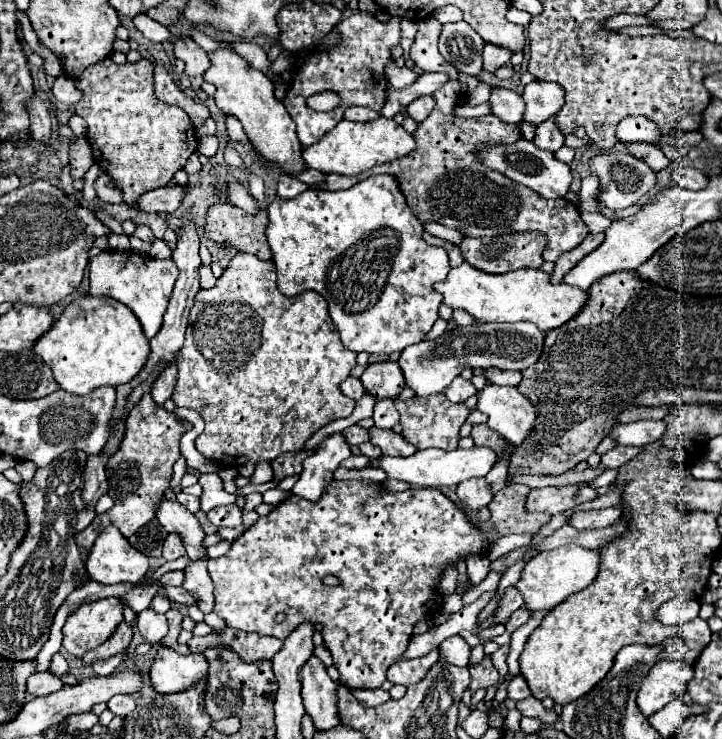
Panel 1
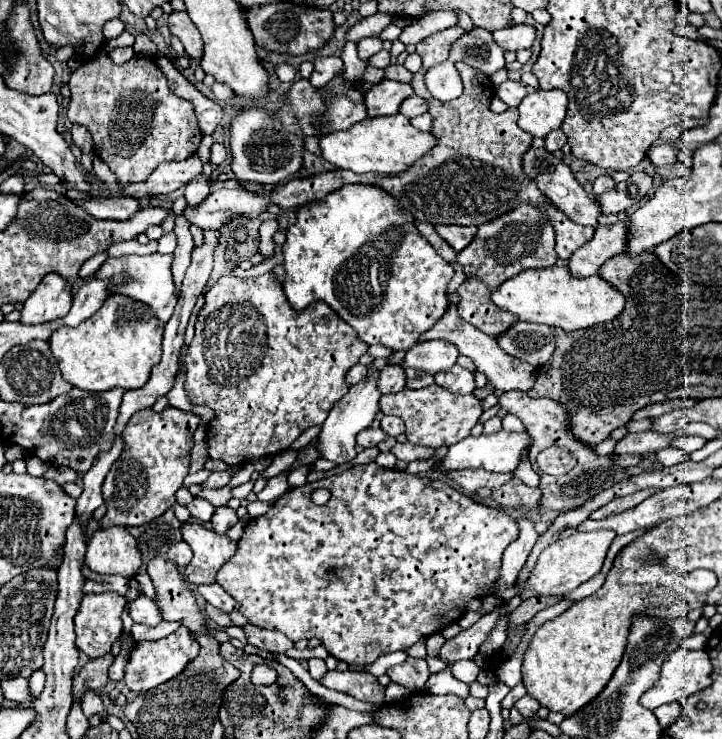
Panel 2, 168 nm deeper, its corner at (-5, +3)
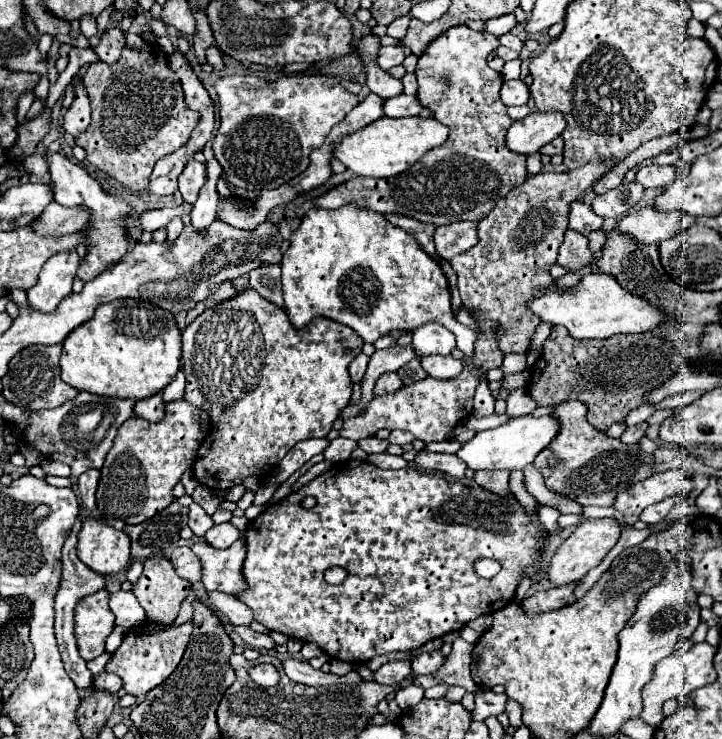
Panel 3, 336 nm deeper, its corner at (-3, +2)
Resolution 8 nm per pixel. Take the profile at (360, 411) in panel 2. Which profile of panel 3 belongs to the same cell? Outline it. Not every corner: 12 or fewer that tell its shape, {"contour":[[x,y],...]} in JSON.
{"contour":[[389,347],[369,359],[361,399],[349,403],[339,419],[367,411],[379,375],[409,363],[413,347]]}

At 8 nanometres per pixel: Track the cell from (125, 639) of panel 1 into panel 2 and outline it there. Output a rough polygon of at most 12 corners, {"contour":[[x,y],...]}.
{"contour":[[111,654],[89,660],[73,680],[73,698],[81,702],[87,690],[101,696]]}

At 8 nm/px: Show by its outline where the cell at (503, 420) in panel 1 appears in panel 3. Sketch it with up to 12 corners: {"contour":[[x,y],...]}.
{"contour":[[563,401],[549,449],[533,465],[545,487],[579,505],[609,507],[651,475],[651,455],[587,421]]}

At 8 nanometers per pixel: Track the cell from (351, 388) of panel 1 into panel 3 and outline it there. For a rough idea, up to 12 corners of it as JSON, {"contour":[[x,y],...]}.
{"contour":[[363,355],[351,361],[349,375],[353,383],[363,379],[369,357]]}

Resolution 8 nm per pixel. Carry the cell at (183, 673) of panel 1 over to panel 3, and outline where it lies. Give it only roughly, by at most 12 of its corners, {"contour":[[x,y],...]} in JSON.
{"contour":[[193,623],[127,631],[107,671],[143,697],[179,665]]}

